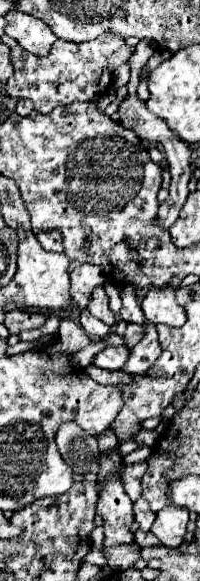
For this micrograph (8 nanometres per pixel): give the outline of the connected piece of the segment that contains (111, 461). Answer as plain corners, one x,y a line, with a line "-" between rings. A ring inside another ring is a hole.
113,448
109,456
101,456
101,472
97,474
99,482
105,482
97,502
97,514
103,518
105,546
133,542
133,536
129,532
129,526
135,520
133,502
129,500
125,490
121,490
121,480
115,476
119,464
121,464
121,456
117,454
117,448

